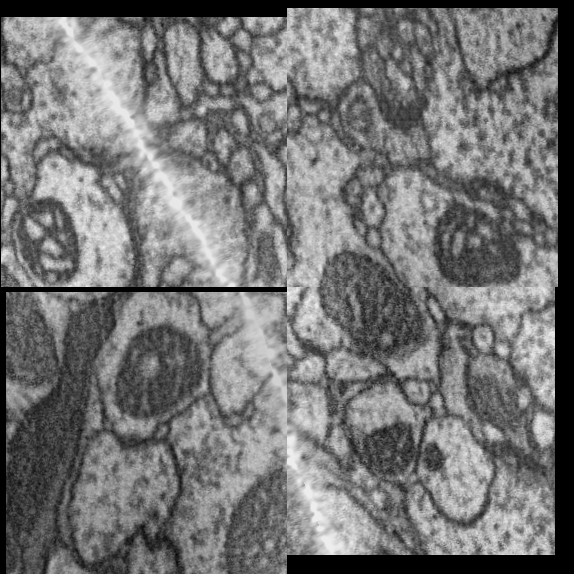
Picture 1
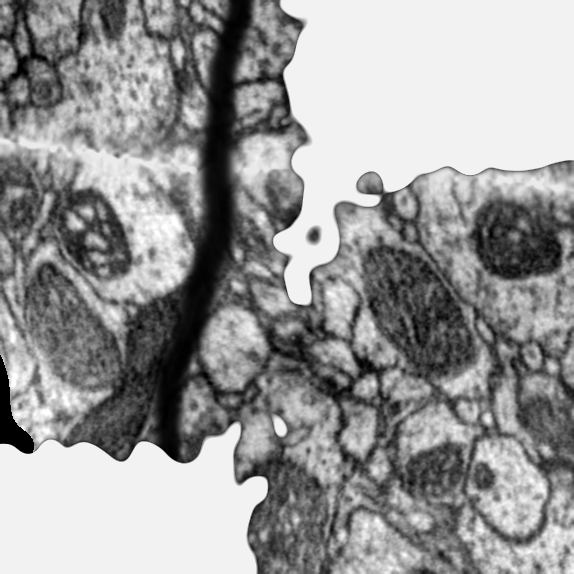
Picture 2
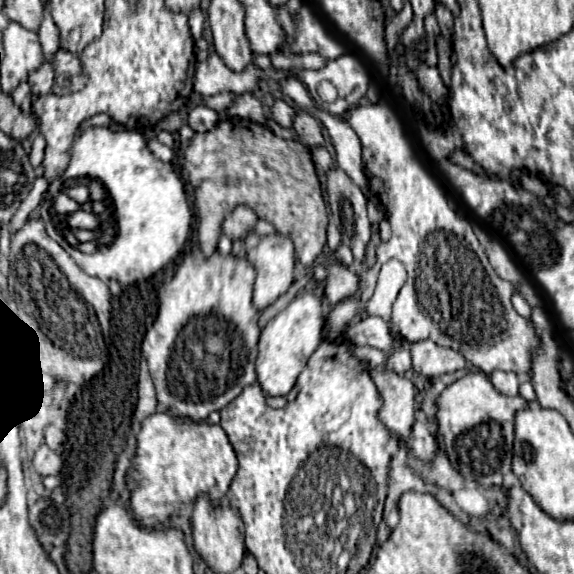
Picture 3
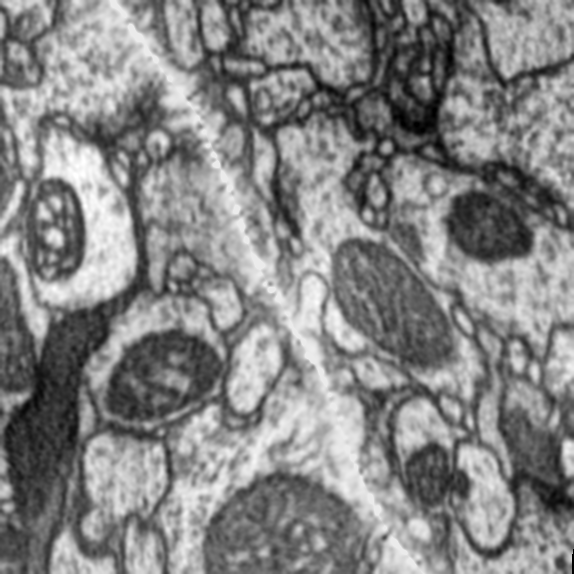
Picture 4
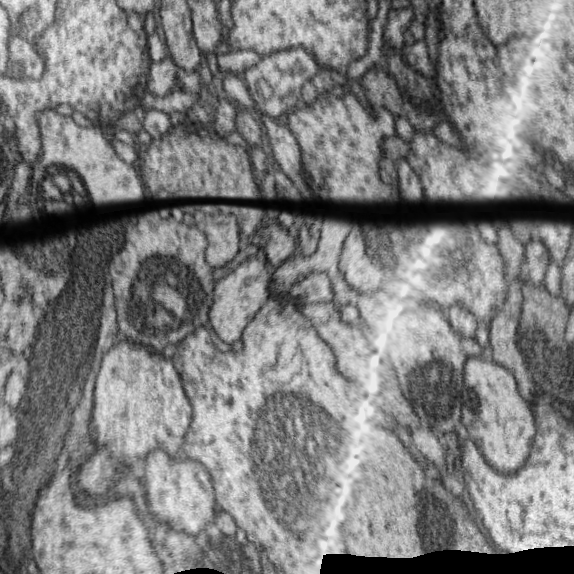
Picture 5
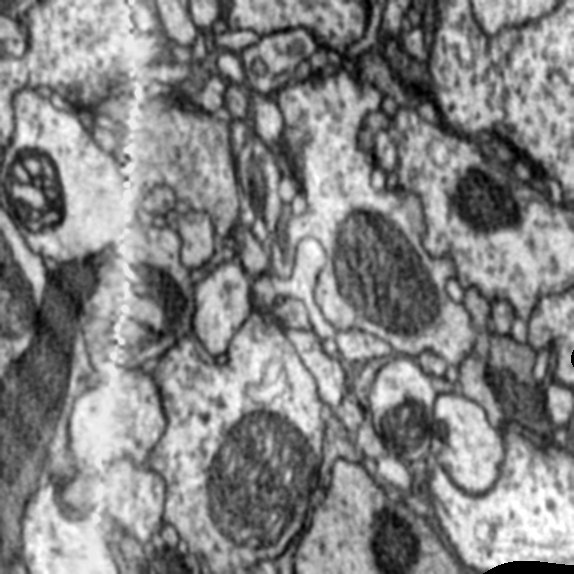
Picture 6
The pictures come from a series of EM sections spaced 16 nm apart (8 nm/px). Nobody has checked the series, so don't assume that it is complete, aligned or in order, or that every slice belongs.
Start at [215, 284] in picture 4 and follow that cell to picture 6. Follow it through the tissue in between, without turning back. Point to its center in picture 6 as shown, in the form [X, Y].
[196, 229]

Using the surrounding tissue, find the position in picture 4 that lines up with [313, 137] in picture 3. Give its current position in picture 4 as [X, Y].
[235, 151]

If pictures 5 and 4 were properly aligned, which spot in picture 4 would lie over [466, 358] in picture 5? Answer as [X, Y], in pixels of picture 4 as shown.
[456, 442]

